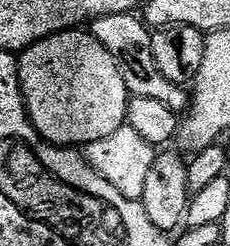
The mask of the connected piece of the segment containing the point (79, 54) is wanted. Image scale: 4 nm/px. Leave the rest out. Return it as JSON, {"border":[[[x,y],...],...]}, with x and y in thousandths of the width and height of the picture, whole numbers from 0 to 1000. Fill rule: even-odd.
{"border":[[[383,122],[261,126],[252,142],[204,150],[87,211],[74,309],[91,321],[91,382],[109,390],[109,427],[143,520],[204,581],[383,589],[448,557],[483,557],[483,541],[548,512],[570,390],[535,329],[535,297],[517,297],[500,232],[483,232],[483,215],[465,215],[465,199],[448,199],[448,183],[430,183],[430,167],[413,167]]]}

